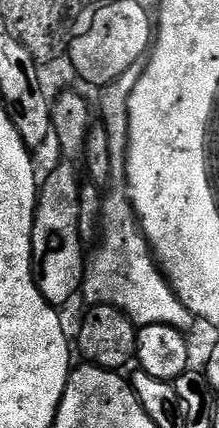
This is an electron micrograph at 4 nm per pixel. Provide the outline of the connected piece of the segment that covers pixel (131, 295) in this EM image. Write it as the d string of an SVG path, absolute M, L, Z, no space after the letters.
M140 66L132 67L127 69L127 73L123 73L123 77L119 77L115 82L109 84L108 87L104 88L100 92L101 95L101 115L99 111L99 119L102 124L104 124L107 131L107 137L110 141L110 181L107 190L104 192L101 201L101 230L99 232L99 246L94 255L88 260L85 269L85 281L83 284L83 296L85 295L86 304L96 305L98 307L118 307L120 311L125 312L125 316L131 320L138 328L146 327L147 325L171 325L175 329L184 331L186 333L192 332L193 323L195 324L195 316L191 313L191 309L187 309L187 305L183 305L183 301L179 301L177 294L173 292L172 287L169 285L169 280L165 278L160 267L157 266L156 259L153 258L153 248L149 246L149 241L146 239L145 235L141 232L141 223L137 219L137 210L133 207L133 201L129 197L129 186L127 184L127 156L129 153L129 98L131 97L133 90L135 89L139 77L141 76L142 68Z

